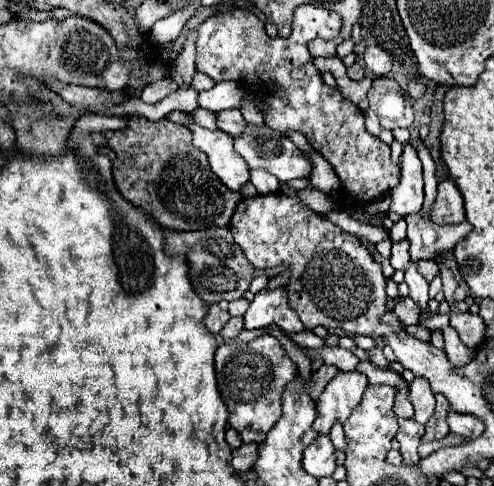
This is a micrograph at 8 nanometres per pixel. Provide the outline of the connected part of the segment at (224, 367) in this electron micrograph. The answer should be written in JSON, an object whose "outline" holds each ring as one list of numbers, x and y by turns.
{"outline":[[258,336,254,342,234,346,222,344,214,358,218,392,230,410,230,426,240,432,244,442,262,444,282,412,282,392,294,380,298,368,284,352,282,344,270,336]]}

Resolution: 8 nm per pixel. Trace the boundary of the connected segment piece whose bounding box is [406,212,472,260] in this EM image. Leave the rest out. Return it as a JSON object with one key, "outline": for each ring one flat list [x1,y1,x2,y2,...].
{"outline":[[422,212,410,214,408,222,408,242,410,256,414,260,434,258,434,254,442,254,444,250,452,250,458,240,462,240,472,228,468,222,460,222,456,226,438,226,422,216]]}

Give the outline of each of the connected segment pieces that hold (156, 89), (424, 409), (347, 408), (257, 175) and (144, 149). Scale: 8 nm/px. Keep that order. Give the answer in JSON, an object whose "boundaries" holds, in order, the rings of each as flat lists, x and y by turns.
{"boundaries":[[[160,80,160,82,156,82,156,84,144,86,140,98,142,98,146,104,156,104,156,102,160,102,164,96,168,96,172,90,174,90,174,86,172,86,168,80]],[[416,378,410,384,410,400,414,402,414,410,416,410,414,420,420,424,426,424,428,418,434,414,434,406,436,406,436,400,434,400,428,380]],[[338,372,316,400,314,430,318,434,328,434,336,422,344,424,350,412,360,404,366,386,368,386,368,378,364,374]],[[256,170,256,172,250,172,252,174,252,178,250,178,250,182,254,184,254,188,258,190,258,194,272,194,272,192,278,192,278,188,280,188,280,182,276,180,276,176,272,176,272,174,268,174,268,172,264,172,264,170]],[[132,116,125,129,105,131,104,136,108,147,116,152,112,174,118,192,132,206,146,212,150,220,168,230,204,230,230,224,242,196,216,180,208,158,192,148,188,128,168,118,152,122]]]}

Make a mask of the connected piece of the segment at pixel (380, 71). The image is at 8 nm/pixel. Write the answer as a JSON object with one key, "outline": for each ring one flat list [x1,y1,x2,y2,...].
{"outline":[[368,46,364,50,364,66,374,74,374,76,386,76,392,68,392,62,390,62,390,56,378,48,378,46]]}

